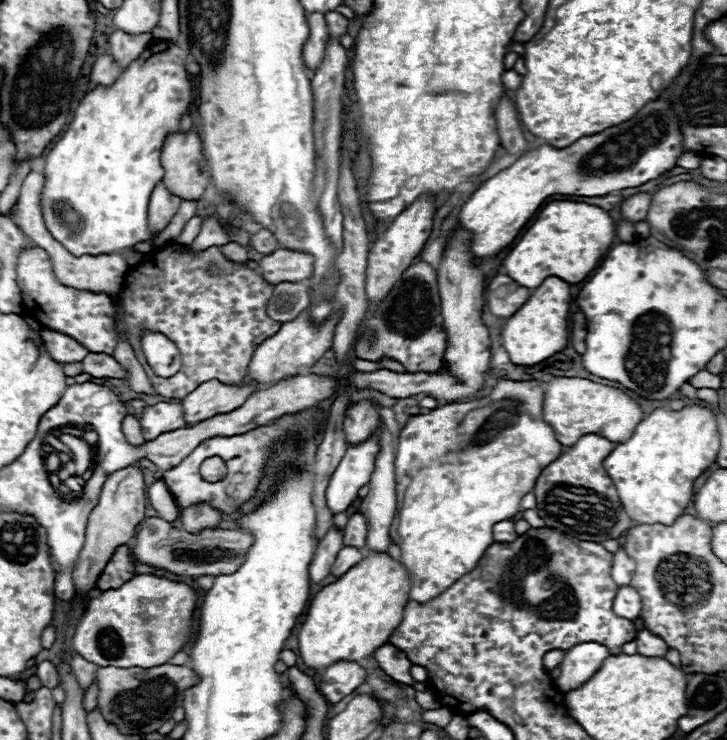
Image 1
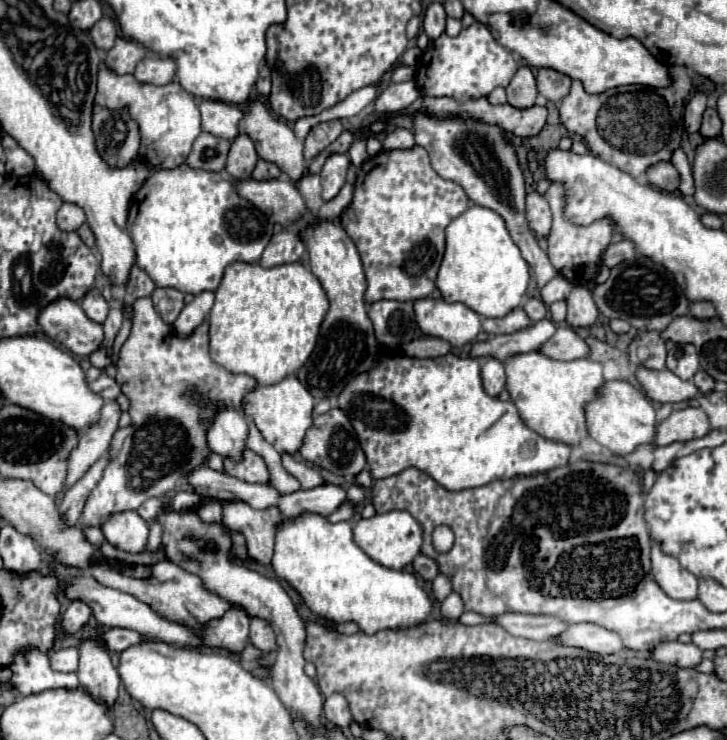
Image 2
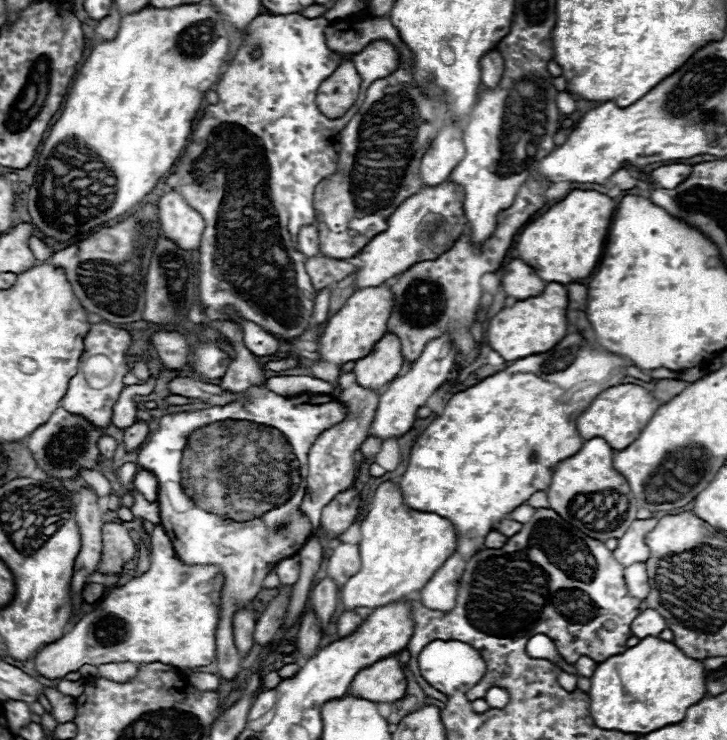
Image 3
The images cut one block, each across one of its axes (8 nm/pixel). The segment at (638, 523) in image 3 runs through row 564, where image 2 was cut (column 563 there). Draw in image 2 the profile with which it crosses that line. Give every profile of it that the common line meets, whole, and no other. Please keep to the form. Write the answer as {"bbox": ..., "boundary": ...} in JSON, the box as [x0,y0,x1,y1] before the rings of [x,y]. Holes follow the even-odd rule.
{"bbox":[490,612,568,642],"boundary":[[[516,612],[498,614],[496,620],[490,624],[502,626],[512,636],[550,640],[550,642],[554,642],[554,634],[558,634],[558,630],[562,630],[562,626],[568,626],[566,622],[558,622],[558,618],[530,616],[530,614],[516,614]]]}

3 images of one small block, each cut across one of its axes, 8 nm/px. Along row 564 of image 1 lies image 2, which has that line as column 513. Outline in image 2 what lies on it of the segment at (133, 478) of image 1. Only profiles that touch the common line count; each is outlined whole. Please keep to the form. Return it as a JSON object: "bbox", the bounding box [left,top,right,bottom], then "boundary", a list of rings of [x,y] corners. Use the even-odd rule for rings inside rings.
{"bbox":[506,66,538,108],"boundary":[[[528,66],[518,68],[518,72],[510,80],[510,84],[506,86],[506,94],[508,94],[508,104],[512,104],[512,106],[530,108],[536,104],[536,96],[538,96],[536,78]]]}

